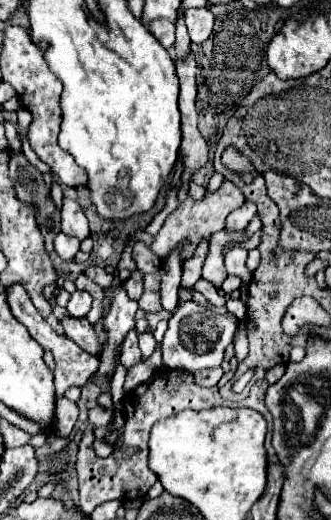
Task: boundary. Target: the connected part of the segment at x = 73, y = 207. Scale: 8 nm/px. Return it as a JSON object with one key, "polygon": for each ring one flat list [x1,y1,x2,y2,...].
{"polygon":[[68,197,62,199,62,231,68,235,74,235,78,239,90,237,88,219,86,219,82,207,78,205,78,201,68,199]]}

